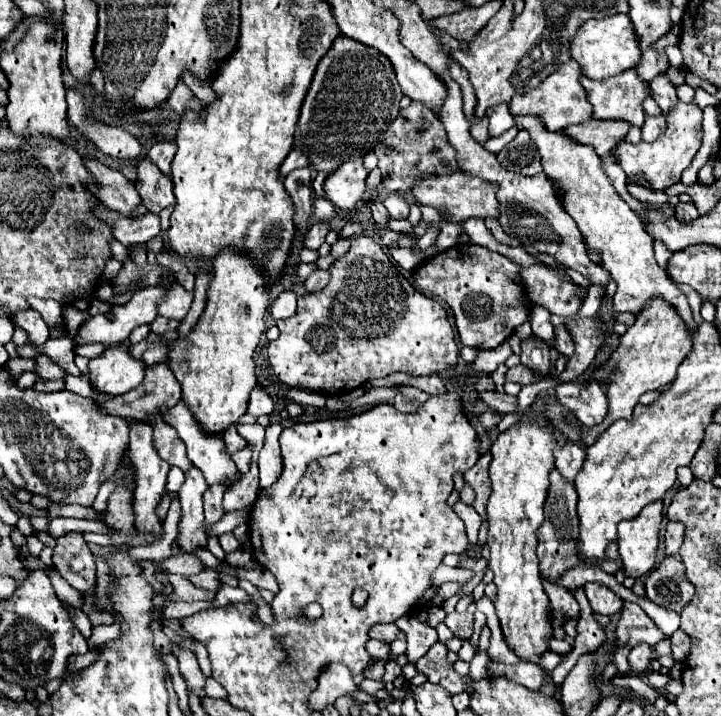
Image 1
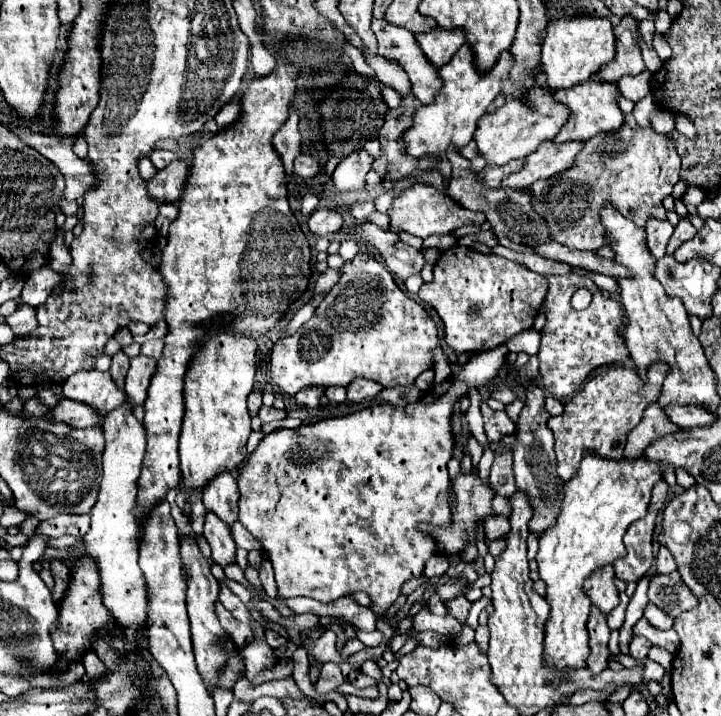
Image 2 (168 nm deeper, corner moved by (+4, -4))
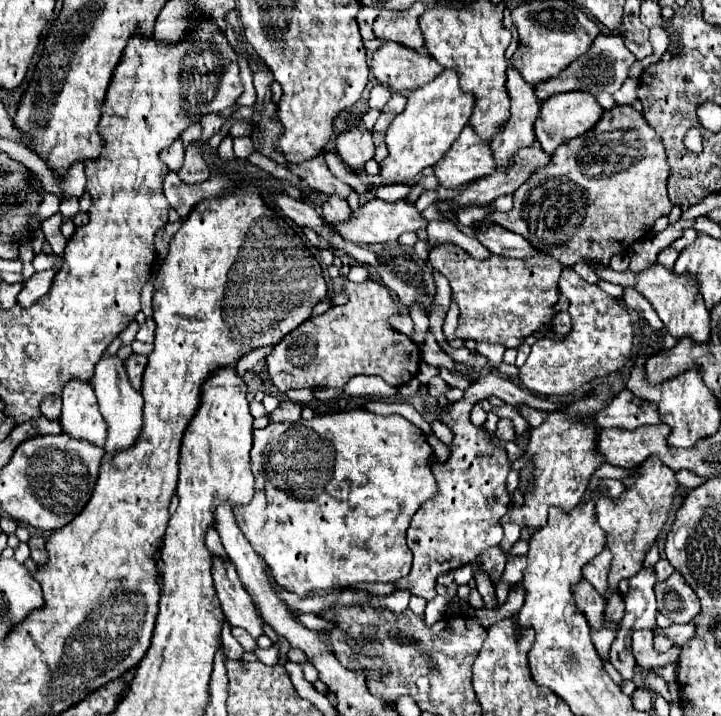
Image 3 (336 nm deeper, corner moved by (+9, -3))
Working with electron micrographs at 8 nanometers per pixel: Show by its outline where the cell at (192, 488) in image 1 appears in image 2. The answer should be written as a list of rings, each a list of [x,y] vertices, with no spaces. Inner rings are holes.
[[[189,535],[181,539],[181,557],[183,557],[183,567],[189,571],[187,575],[187,613],[189,613],[189,623],[191,623],[191,639],[193,639],[193,649],[195,649],[195,663],[197,669],[207,685],[207,691],[213,695],[213,691],[219,687],[217,685],[217,673],[221,673],[221,665],[225,665],[225,653],[221,653],[221,637],[227,637],[225,629],[219,625],[217,615],[215,615],[215,601],[217,601],[217,589],[219,583],[211,575],[211,569],[203,555],[199,553],[197,547],[197,537]]]

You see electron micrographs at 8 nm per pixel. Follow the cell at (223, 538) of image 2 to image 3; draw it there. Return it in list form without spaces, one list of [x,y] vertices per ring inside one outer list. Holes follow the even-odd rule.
[[[212,556],[212,578],[228,622],[232,626],[246,628],[254,638],[258,638],[262,634],[262,624],[256,616],[256,608],[252,604],[250,594],[244,592],[244,584],[232,560]]]

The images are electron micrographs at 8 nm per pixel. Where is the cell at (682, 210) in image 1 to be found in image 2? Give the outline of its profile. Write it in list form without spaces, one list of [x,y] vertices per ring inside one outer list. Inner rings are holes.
[[[681,219],[681,221],[679,221],[679,225],[675,227],[675,231],[673,231],[671,239],[669,239],[669,249],[667,249],[667,253],[669,253],[669,255],[673,255],[673,253],[675,253],[675,249],[677,249],[681,243],[685,243],[685,241],[693,239],[693,237],[695,237],[695,233],[697,233],[697,229],[691,225],[691,221],[689,221],[689,219]]]

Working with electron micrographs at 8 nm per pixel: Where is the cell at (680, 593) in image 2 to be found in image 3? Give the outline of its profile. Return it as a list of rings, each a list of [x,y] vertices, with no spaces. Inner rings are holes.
[[[674,572],[668,580],[656,582],[654,594],[658,600],[658,612],[672,622],[690,622],[700,612],[698,596],[680,572]]]

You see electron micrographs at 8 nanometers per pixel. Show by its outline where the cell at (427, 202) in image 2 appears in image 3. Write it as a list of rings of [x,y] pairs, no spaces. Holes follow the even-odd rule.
[[[372,198],[370,202],[366,202],[364,206],[358,208],[358,212],[346,220],[346,222],[340,222],[340,224],[330,224],[332,228],[336,228],[346,240],[350,242],[394,242],[398,240],[398,236],[402,232],[418,232],[422,228],[428,226],[428,220],[416,210],[416,204],[410,202],[410,200],[396,200],[396,202],[386,202],[386,200],[380,200],[380,198]]]

